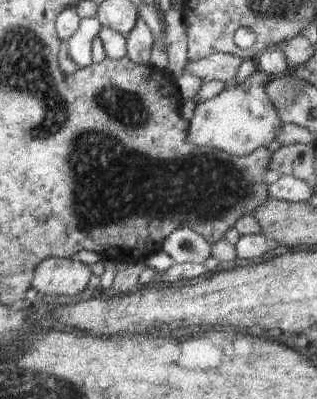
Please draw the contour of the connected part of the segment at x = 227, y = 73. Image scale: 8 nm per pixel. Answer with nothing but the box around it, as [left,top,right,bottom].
[186,53,244,86]

